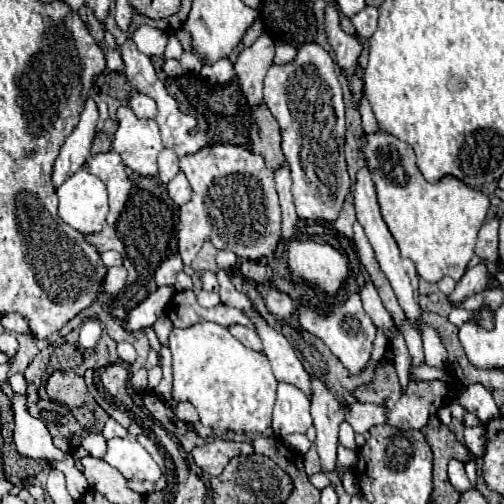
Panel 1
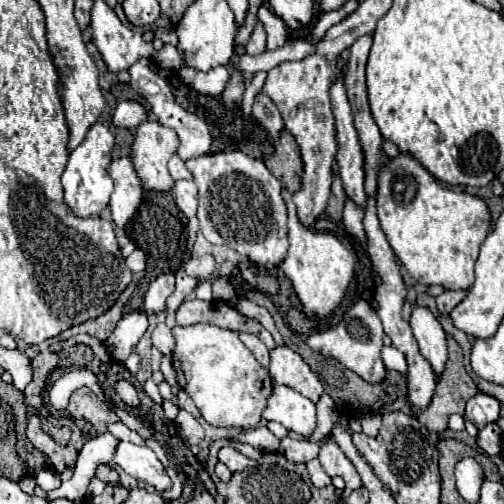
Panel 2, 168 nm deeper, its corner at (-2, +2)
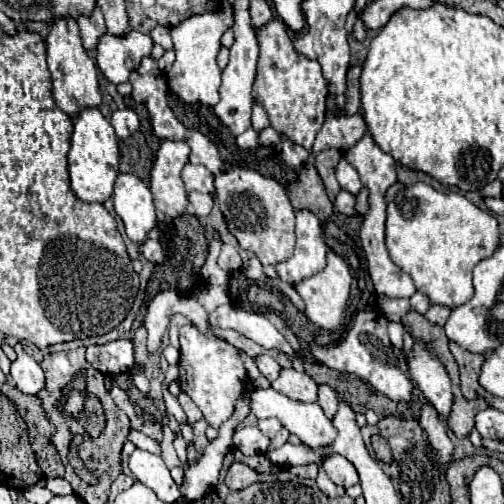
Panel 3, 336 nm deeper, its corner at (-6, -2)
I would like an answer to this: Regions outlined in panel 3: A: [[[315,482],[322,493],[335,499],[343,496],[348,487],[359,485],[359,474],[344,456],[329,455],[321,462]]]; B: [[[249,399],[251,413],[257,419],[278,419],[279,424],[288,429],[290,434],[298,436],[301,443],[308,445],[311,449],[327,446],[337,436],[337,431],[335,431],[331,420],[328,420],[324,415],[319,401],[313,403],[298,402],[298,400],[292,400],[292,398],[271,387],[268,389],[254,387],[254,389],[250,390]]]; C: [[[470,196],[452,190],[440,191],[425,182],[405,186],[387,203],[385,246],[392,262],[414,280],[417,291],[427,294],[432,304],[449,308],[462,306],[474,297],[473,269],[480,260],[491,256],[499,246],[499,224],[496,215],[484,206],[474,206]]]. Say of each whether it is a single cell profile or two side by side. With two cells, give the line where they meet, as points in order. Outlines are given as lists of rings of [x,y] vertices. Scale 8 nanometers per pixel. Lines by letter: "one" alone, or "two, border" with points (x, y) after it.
A: two, border (320, 465), (327, 477), (334, 484), (344, 489)
B: one
C: one

